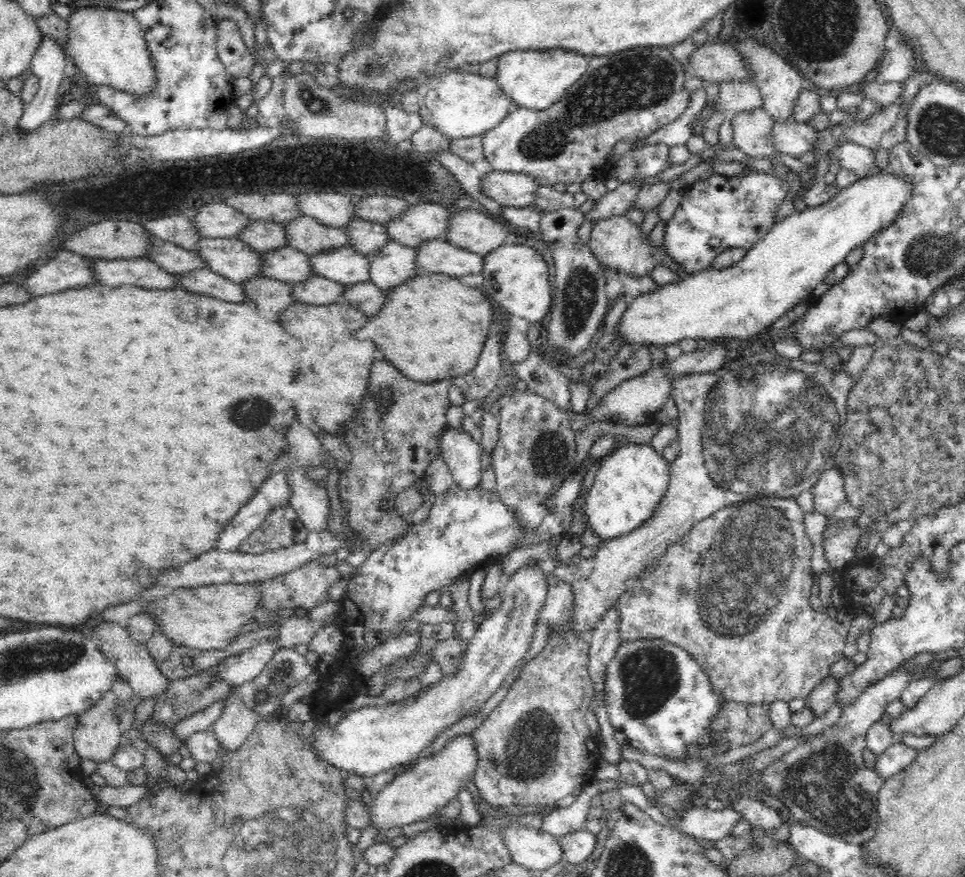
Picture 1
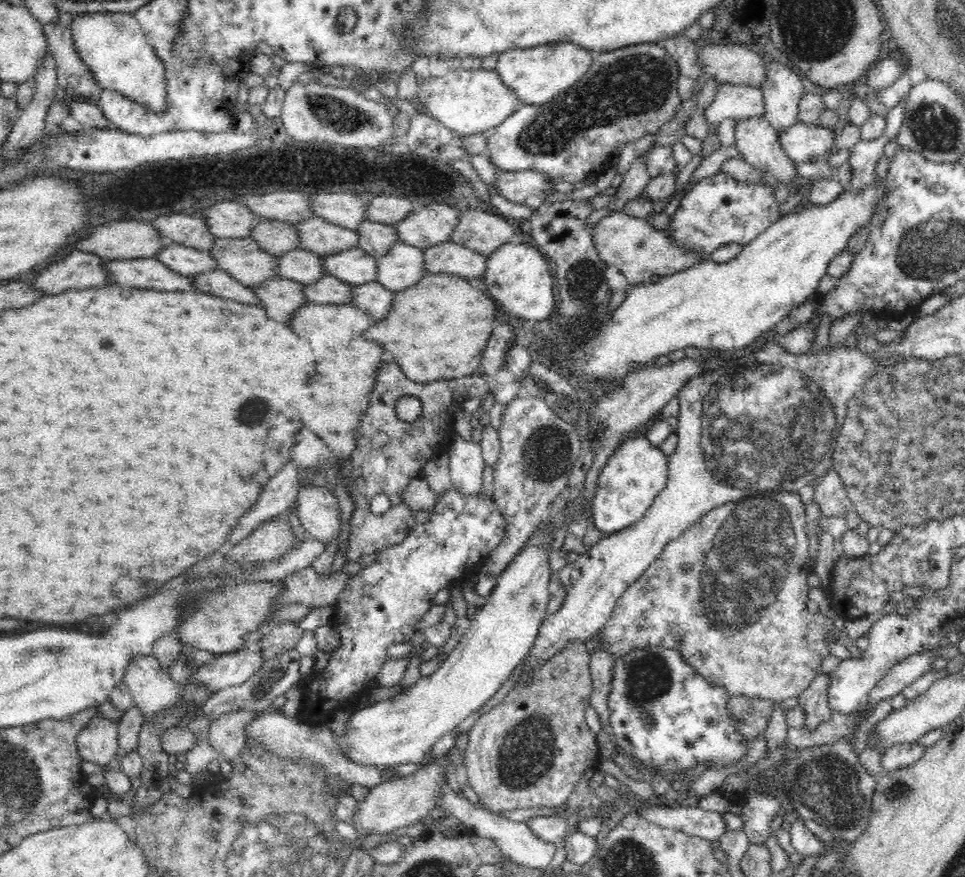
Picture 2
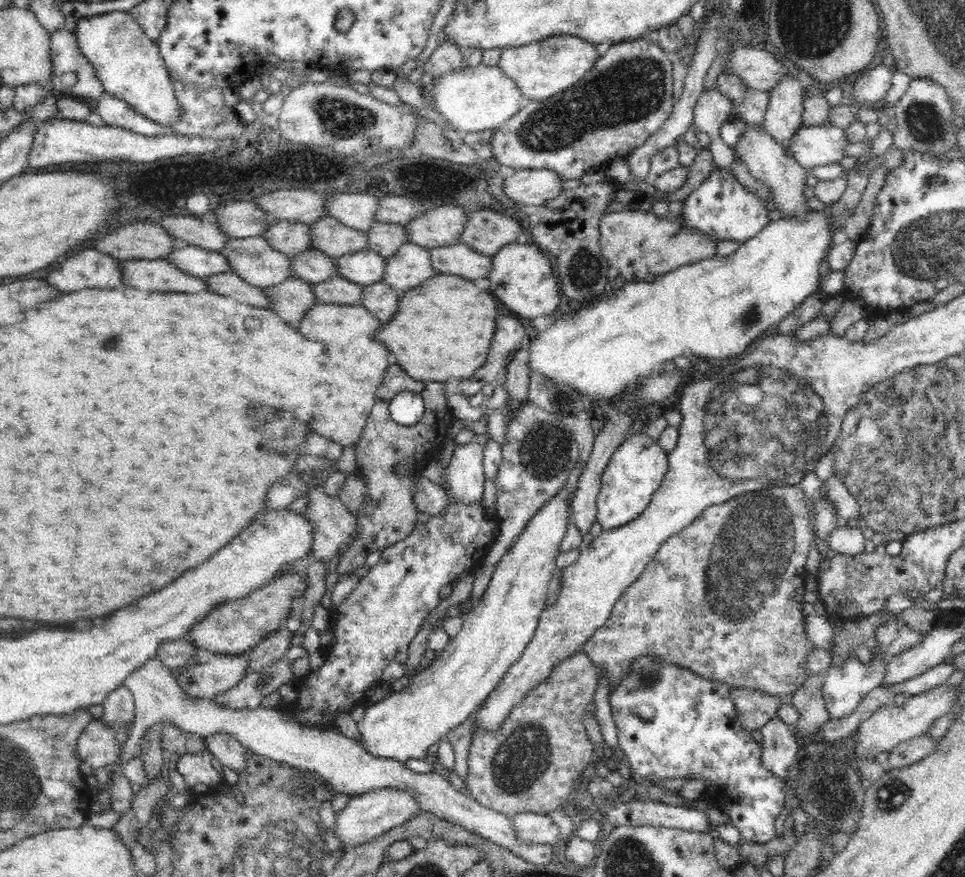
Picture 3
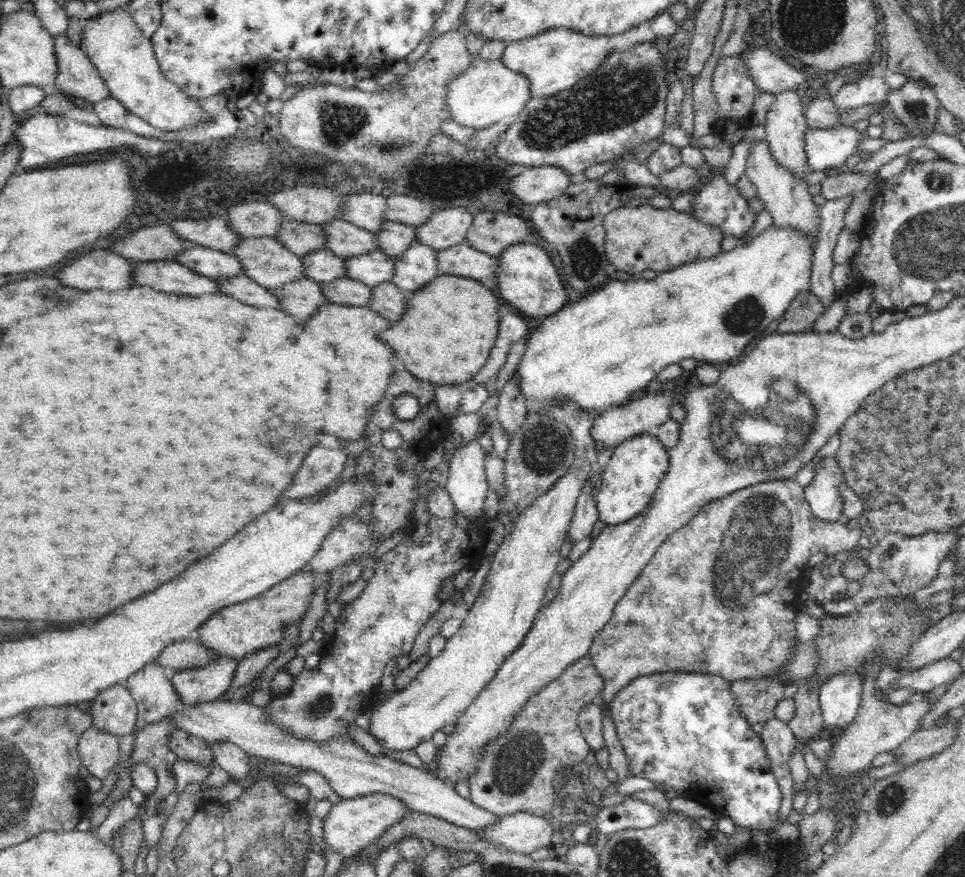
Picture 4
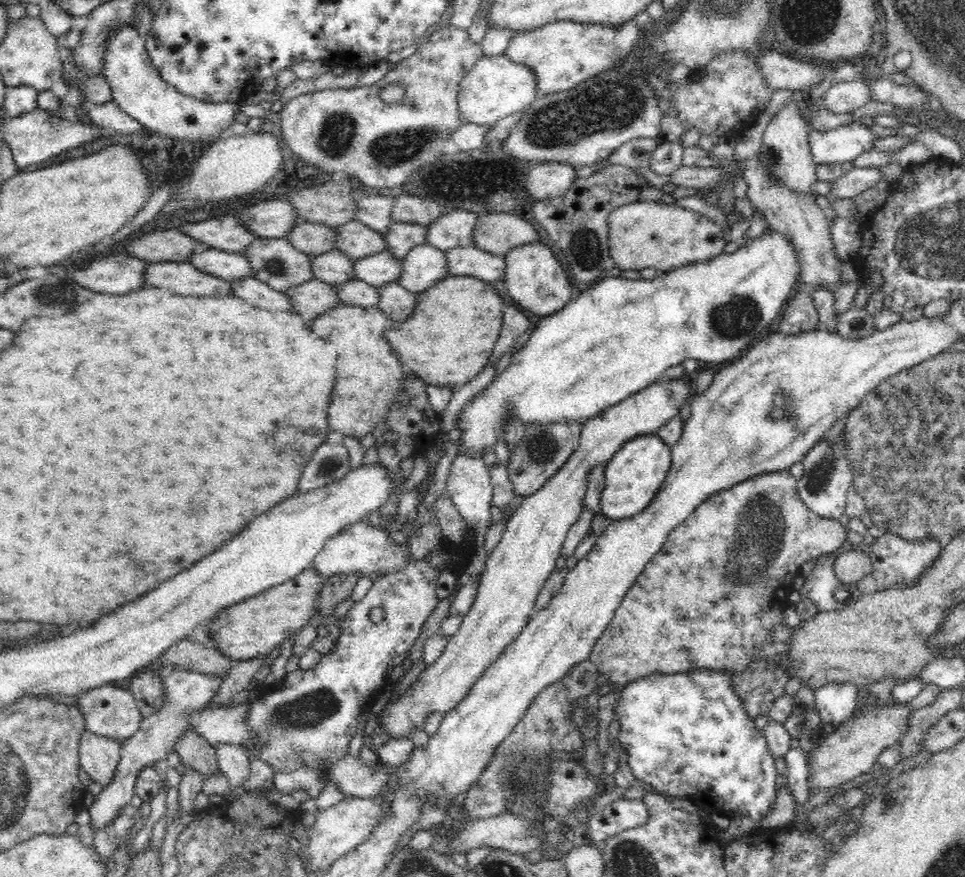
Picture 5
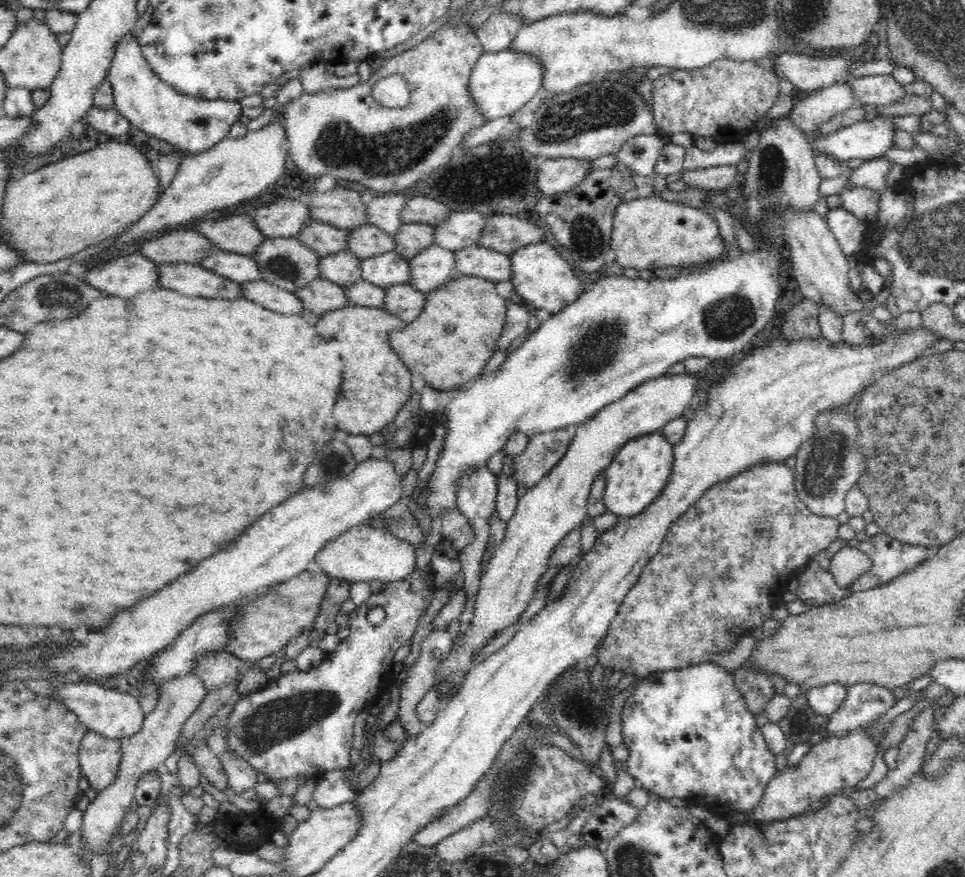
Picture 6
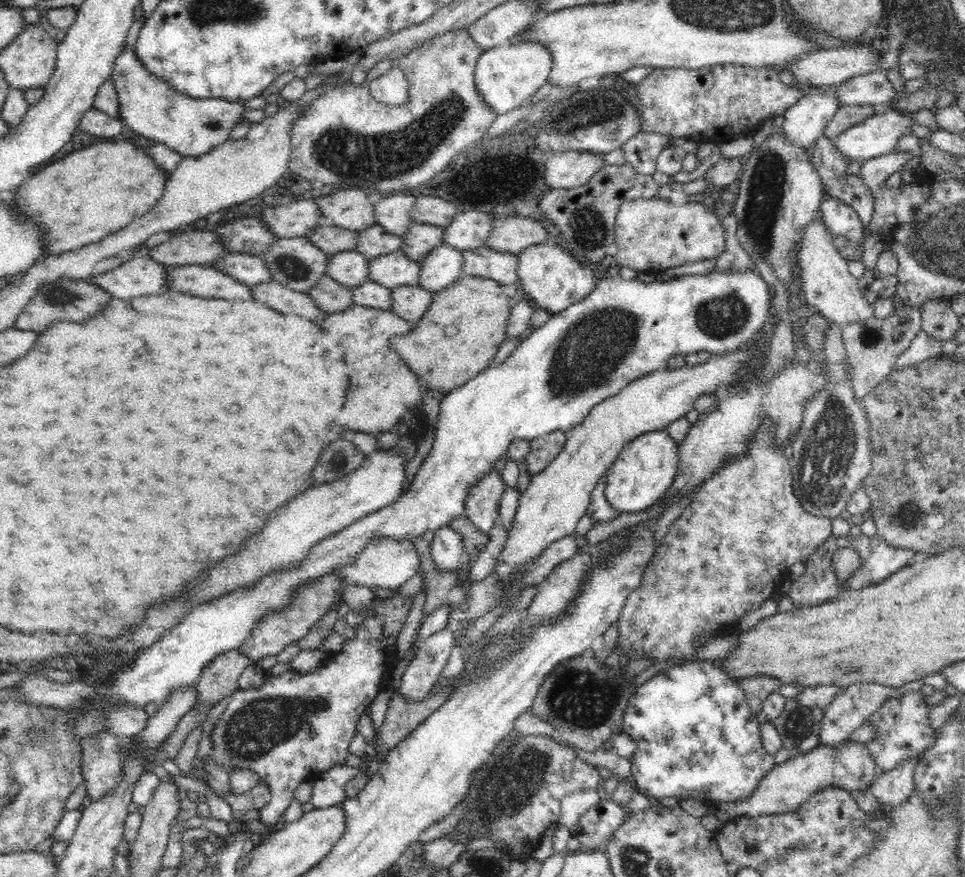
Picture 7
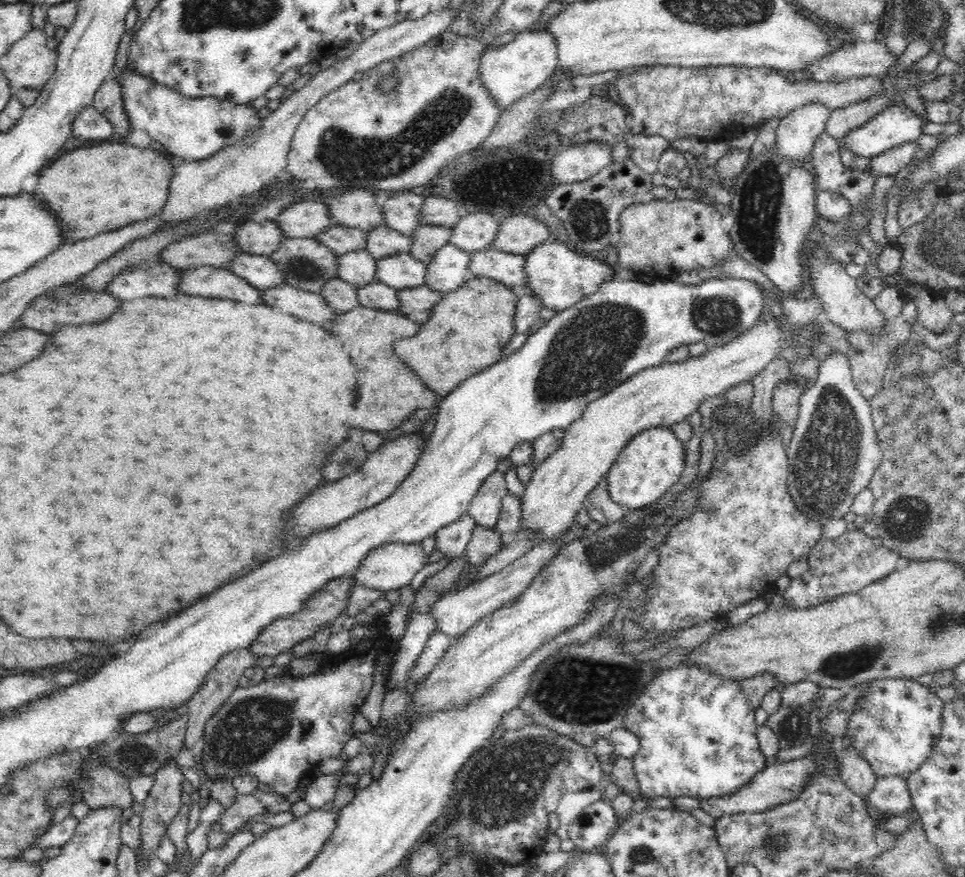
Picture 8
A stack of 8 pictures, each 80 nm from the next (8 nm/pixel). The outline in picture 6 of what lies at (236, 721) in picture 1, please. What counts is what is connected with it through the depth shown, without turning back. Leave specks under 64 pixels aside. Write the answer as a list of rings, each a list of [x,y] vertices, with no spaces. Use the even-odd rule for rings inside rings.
[[[225,750],[218,758],[226,771],[229,787],[236,794],[242,794],[244,790],[250,790],[257,785],[258,771],[252,768],[251,764],[246,763],[240,755]]]

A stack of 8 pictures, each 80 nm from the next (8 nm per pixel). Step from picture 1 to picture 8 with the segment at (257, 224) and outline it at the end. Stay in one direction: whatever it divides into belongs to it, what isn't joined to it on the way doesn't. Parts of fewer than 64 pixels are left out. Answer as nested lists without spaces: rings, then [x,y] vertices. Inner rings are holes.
[[[334,224],[315,238],[339,256],[364,249],[367,243],[367,232],[360,228]]]

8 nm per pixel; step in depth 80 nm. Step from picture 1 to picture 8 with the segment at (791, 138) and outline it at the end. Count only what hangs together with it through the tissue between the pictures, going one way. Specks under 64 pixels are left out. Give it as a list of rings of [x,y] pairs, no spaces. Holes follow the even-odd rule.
[[[901,101],[885,108],[878,116],[872,117],[861,128],[853,130],[840,140],[840,145],[847,147],[858,157],[878,157],[890,148],[904,144],[904,142],[918,141],[923,136],[924,126],[927,124],[924,117],[920,117],[916,111],[906,106]]]

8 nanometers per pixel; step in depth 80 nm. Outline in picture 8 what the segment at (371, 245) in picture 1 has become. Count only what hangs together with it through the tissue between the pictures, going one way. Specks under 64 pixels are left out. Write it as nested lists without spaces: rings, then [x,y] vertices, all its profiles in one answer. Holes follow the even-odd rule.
[[[421,224],[412,234],[410,254],[426,265],[442,246],[449,243],[450,236],[451,228]]]

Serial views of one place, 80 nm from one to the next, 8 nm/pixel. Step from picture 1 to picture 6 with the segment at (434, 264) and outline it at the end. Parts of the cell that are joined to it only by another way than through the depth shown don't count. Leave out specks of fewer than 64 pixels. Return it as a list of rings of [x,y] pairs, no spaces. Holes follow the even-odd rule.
[[[471,245],[454,251],[455,271],[459,276],[476,276],[493,283],[512,281],[510,255]]]

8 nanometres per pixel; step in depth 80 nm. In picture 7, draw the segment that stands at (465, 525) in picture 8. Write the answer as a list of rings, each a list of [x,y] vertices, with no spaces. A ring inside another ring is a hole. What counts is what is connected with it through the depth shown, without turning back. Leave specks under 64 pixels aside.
[[[450,525],[440,527],[434,531],[430,547],[434,563],[440,571],[460,568],[460,558],[465,550],[462,533]]]

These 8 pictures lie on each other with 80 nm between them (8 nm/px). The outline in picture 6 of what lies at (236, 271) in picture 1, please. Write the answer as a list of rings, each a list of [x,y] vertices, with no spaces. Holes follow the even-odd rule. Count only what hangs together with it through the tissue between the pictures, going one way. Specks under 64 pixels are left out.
[[[298,236],[280,237],[275,239],[266,238],[253,255],[258,263],[261,279],[272,283],[286,291],[296,291],[304,286],[308,286],[312,281],[321,279],[319,270],[320,255],[316,254],[312,248],[304,245]]]

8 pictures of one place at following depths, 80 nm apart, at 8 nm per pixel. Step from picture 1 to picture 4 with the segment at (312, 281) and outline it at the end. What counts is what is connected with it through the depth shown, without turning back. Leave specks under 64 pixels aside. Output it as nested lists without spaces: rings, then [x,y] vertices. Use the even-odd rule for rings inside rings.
[[[348,277],[322,285],[322,291],[330,303],[342,306],[368,307],[372,298],[372,288]]]

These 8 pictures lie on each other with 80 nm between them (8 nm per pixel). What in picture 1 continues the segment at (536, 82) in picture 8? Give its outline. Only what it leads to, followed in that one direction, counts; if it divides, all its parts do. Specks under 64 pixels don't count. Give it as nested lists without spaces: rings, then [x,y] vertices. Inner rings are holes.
[[[452,70],[445,77],[432,77],[418,85],[419,114],[423,123],[434,126],[447,138],[464,139],[479,136],[501,124],[511,109],[512,99],[504,94],[497,77],[484,77]]]

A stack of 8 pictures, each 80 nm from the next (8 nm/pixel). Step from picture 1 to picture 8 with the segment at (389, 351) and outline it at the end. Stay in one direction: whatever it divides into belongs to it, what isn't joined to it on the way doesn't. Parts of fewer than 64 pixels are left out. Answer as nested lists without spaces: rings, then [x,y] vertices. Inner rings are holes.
[[[471,276],[459,288],[442,293],[430,320],[421,325],[420,334],[408,340],[398,340],[394,352],[441,399],[476,372],[502,359],[502,350],[516,334],[514,314],[517,302],[511,287]]]

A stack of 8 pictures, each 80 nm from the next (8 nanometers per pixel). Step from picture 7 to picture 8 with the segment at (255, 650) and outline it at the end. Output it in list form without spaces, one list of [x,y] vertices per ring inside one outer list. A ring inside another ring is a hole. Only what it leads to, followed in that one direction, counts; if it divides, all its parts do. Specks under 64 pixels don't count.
[[[351,575],[341,576],[328,581],[328,584],[324,584],[324,588],[320,588],[314,596],[310,596],[306,600],[301,612],[298,612],[295,616],[285,617],[276,620],[276,623],[270,624],[248,650],[257,658],[264,656],[274,658],[280,653],[292,651],[294,646],[318,634],[325,625],[334,623],[336,618],[348,609],[348,598],[350,598],[350,590],[352,590],[354,584],[354,578]]]

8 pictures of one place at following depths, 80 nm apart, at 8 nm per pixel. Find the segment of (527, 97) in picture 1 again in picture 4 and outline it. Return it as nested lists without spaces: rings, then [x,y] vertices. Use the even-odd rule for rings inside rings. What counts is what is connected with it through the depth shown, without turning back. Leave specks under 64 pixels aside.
[[[551,28],[539,35],[507,43],[500,60],[512,71],[528,77],[530,96],[547,97],[572,88],[608,58],[608,35],[585,35],[568,28]]]

